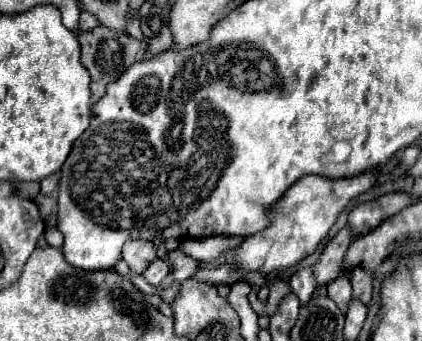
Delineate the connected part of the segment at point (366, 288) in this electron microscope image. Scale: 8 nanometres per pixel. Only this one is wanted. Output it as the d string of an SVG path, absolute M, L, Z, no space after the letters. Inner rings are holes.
M354 268L350 272L352 282L352 298L360 300L362 304L368 304L372 298L372 274L364 272L362 268Z

